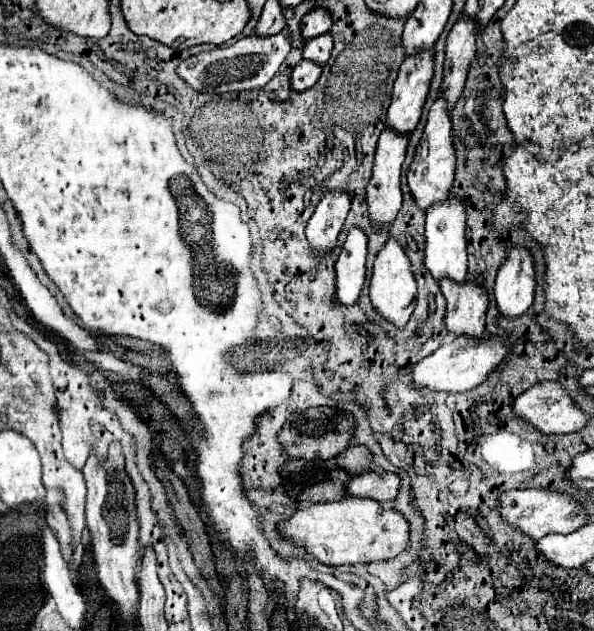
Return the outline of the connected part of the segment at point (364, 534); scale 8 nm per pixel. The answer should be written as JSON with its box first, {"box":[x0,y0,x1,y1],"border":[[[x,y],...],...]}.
{"box":[279,496,409,564],"border":[[[347,496],[339,502],[323,502],[299,508],[287,522],[279,524],[279,530],[303,544],[323,564],[369,564],[391,560],[409,550],[409,520],[393,510],[383,508],[377,500]]]}

